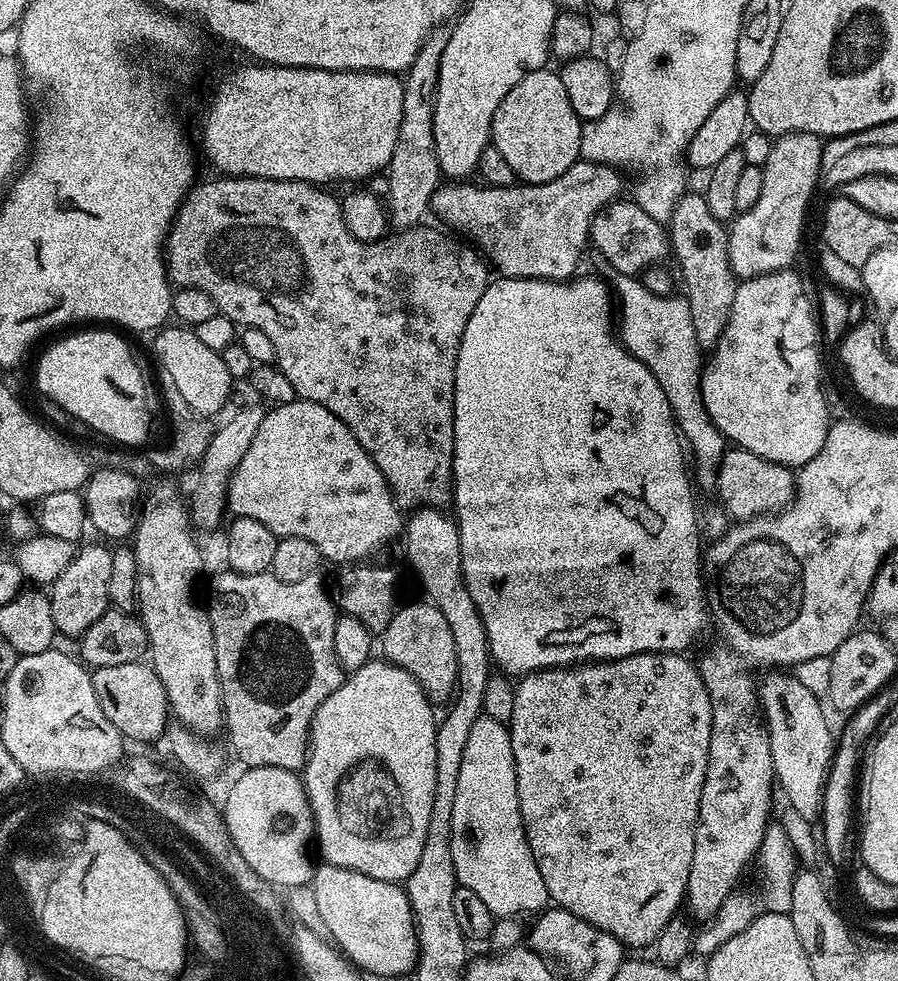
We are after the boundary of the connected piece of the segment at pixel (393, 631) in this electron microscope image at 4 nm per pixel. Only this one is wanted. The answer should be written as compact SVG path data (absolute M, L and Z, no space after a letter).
M404 604L393 611L390 622L382 634L384 640L383 659L389 664L397 664L416 679L424 695L433 702L447 701L456 691L456 655L454 654L454 634L446 626L446 618L435 604Z

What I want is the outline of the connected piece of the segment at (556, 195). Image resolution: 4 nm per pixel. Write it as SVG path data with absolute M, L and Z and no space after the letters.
M581 158L574 166L570 166L570 170L566 170L566 174L558 174L558 178L541 184L517 182L509 188L494 188L479 183L468 184L472 182L448 182L437 188L432 195L430 212L433 217L436 215L438 219L445 220L453 233L471 241L487 257L491 267L500 271L501 277L518 280L571 280L577 275L580 251L584 244L586 248L589 243L588 231L593 218L621 195L619 174L621 175L613 165L596 164L593 160Z

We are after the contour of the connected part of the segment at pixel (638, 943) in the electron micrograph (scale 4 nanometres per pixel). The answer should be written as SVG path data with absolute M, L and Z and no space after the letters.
M639 652L633 656L624 656L621 660L542 668L519 677L517 684L520 685L512 696L512 720L508 724L508 733L516 759L518 806L522 810L522 822L528 845L534 854L534 862L538 862L538 871L546 882L549 901L590 922L600 931L609 932L629 949L655 945L666 922L670 922L681 911L688 895L696 823L710 750L712 703L699 667L693 661L691 664L686 657L678 652Z

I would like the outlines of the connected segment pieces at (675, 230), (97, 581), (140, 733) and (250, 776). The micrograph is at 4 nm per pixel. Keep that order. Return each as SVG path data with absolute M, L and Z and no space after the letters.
M685 191L674 206L670 221L670 252L680 263L678 276L684 279L682 295L688 300L694 334L701 349L715 349L720 335L726 330L730 310L734 306L734 294L738 278L732 273L728 253L728 228L706 206L706 198L699 191Z
M85 543L77 551L76 557L58 574L58 578L50 585L50 599L52 602L52 613L54 614L54 626L61 637L83 636L102 614L109 611L110 601L108 598L108 583L110 582L110 558L112 548L103 548L100 544Z
M126 662L122 666L95 669L92 685L98 706L102 706L102 714L106 714L109 722L120 731L121 737L129 741L156 740L165 735L170 724L168 695L151 663Z
M248 768L232 784L228 797L222 802L224 824L234 846L246 862L264 880L273 886L281 884L284 890L309 883L314 864L308 861L308 840L313 839L312 807L304 789L304 781L296 772L281 768Z

